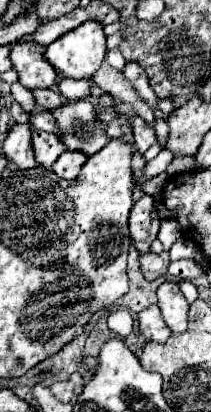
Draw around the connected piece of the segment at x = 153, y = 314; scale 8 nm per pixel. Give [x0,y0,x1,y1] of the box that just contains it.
[138,305,170,343]

